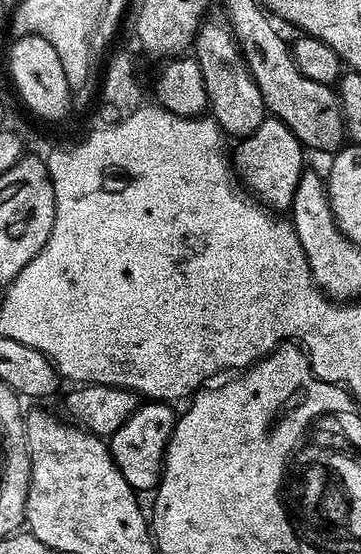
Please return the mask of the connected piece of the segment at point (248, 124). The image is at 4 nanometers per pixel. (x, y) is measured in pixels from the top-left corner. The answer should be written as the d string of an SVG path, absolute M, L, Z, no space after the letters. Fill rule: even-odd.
M204 21L195 36L193 56L198 60L202 83L205 84L210 115L224 135L242 140L255 132L267 117L267 109L229 26L222 21Z

